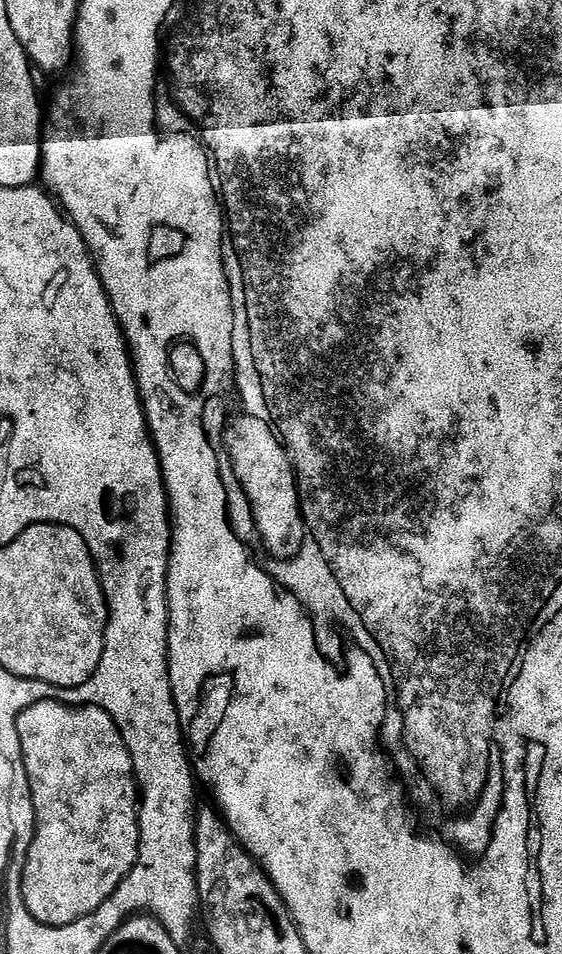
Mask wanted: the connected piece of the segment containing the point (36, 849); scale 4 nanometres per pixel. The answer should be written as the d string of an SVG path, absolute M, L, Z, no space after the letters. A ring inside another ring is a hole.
M44 700L22 710L16 726L32 795L36 832L28 844L28 857L22 860L20 893L26 910L40 924L61 928L98 910L136 865L140 849L138 785L130 750L106 710L89 703L81 706Z

